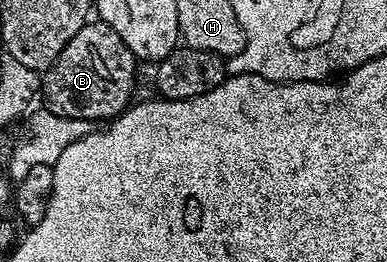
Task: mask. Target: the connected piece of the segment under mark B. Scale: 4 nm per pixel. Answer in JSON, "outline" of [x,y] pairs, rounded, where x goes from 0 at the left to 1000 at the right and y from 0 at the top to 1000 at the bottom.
{"outline":[[[269,84],[240,88],[220,88],[204,130],[163,176],[147,233],[127,248],[111,290],[111,382],[116,366],[127,393],[119,401],[155,443],[282,466],[336,408],[346,378],[359,233],[289,99]]]}

